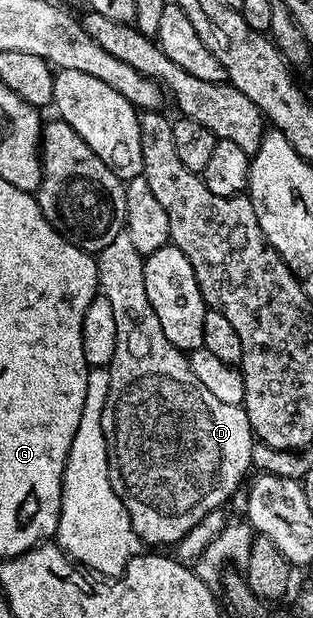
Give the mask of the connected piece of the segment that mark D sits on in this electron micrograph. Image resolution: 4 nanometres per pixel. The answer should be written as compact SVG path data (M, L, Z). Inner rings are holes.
M122 231L120 237L116 237L108 245L104 245L104 249L97 252L96 262L98 264L98 290L112 305L112 317L116 320L116 353L108 368L110 372L108 401L104 401L104 417L102 418L102 428L108 445L108 477L112 481L112 489L116 489L116 497L120 497L124 509L128 509L132 529L138 534L139 540L143 544L151 543L154 546L151 548L154 549L170 549L181 543L194 530L197 523L204 521L204 517L208 517L208 513L225 508L224 505L233 497L234 490L241 485L242 478L244 478L243 483L247 478L246 470L254 463L252 449L256 442L256 436L246 416L246 408L227 405L224 401L216 398L209 389L204 389L204 385L200 385L196 373L192 373L189 358L179 351L176 345L172 345L172 341L168 341L168 337L164 337L164 329L156 318L156 309L152 309L152 305L148 301L148 293L144 290L144 257L140 253L136 253L136 248L132 245L132 237L128 232Z

